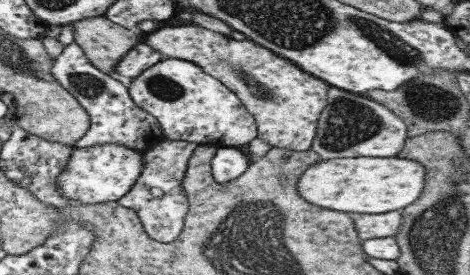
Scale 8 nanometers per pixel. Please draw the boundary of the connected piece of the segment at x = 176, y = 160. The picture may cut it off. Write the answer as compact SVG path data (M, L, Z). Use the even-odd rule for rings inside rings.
M165 139L153 148L143 152L142 171L133 187L118 203L131 208L142 222L142 228L154 241L173 242L184 227L185 215L188 213L183 177L188 169L188 162L198 144L186 140Z

